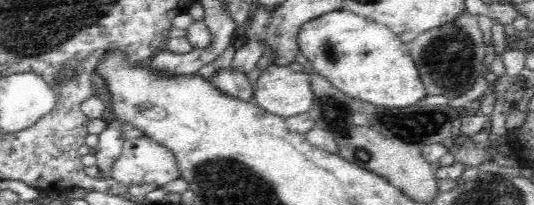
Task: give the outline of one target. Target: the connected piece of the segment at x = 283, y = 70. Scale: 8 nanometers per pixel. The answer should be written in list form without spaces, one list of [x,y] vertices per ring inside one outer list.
[[[288,64],[269,65],[256,85],[253,103],[271,115],[282,118],[299,115],[313,103],[306,74],[292,70]]]

